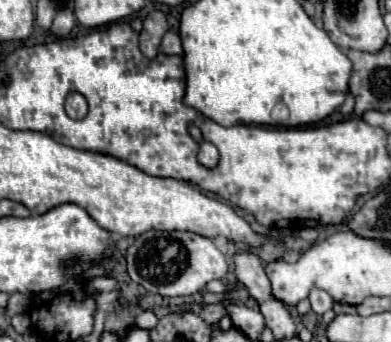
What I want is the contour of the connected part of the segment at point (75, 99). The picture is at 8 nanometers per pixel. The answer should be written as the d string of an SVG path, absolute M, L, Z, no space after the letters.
M70 92L66 98L66 114L70 118L84 118L88 112L88 102L78 92Z

